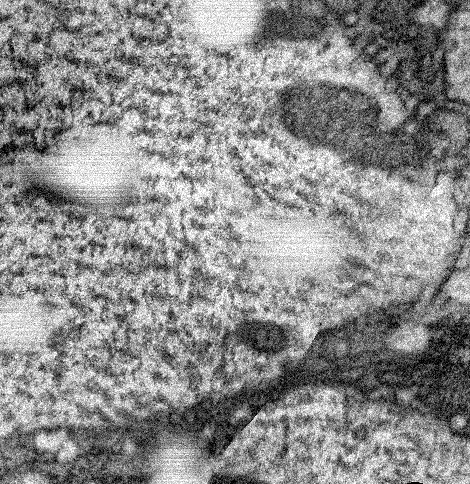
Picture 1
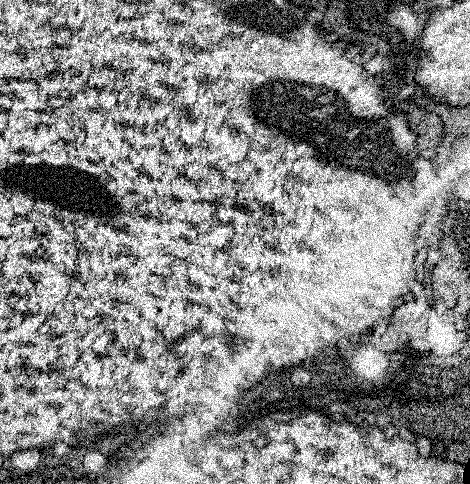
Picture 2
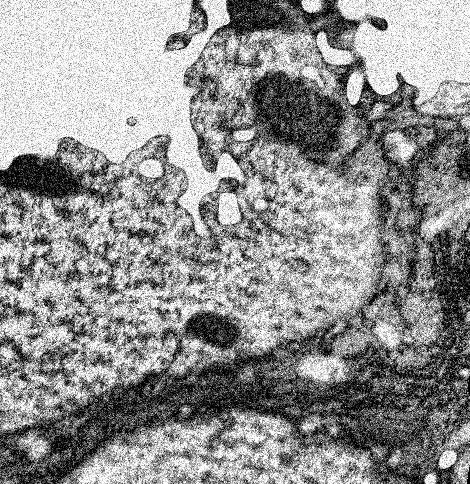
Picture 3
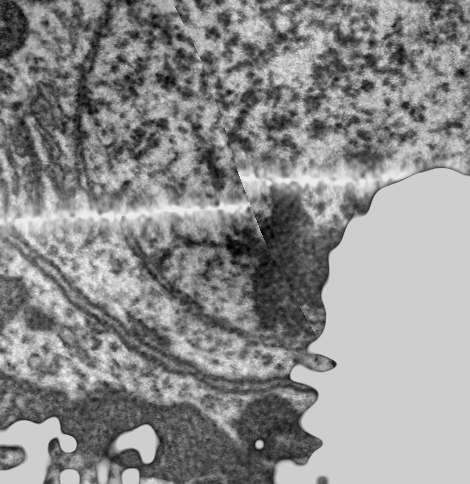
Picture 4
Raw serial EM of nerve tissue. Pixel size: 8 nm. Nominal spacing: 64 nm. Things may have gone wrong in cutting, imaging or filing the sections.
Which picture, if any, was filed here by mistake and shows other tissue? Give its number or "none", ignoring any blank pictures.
4

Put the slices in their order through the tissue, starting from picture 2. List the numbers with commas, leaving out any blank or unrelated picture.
2, 1, 3

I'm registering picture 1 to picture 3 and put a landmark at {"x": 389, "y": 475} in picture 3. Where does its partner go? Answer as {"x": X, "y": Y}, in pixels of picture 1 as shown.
{"x": 450, "y": 440}

